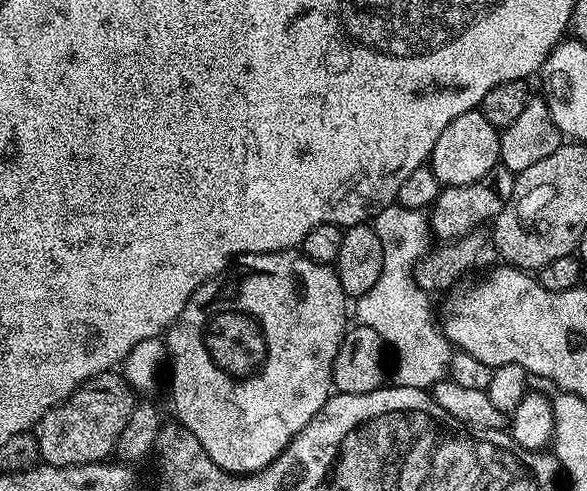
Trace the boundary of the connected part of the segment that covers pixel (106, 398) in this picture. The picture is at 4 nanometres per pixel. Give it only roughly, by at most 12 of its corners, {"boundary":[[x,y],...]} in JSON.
{"boundary":[[122,373],[84,382],[40,420],[40,459],[110,459],[136,404]]}

